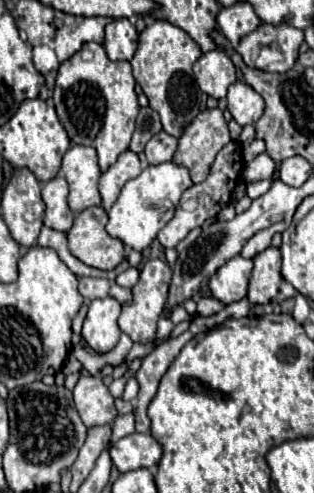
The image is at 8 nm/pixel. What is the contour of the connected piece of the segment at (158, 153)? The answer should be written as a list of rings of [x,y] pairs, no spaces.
[[[159,131],[157,135],[153,135],[145,147],[145,155],[147,155],[147,161],[151,165],[159,165],[159,163],[165,163],[173,157],[175,153],[175,147],[177,147],[177,139],[173,135],[167,135],[165,131]]]

